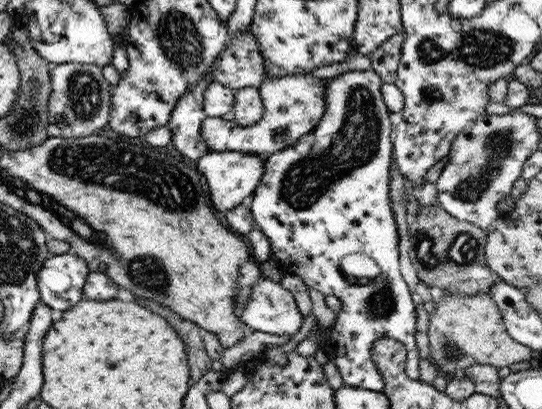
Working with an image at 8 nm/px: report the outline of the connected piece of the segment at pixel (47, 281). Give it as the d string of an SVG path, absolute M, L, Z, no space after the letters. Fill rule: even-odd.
M71 252L47 259L37 275L40 301L57 311L71 309L83 299L89 272L85 259Z

